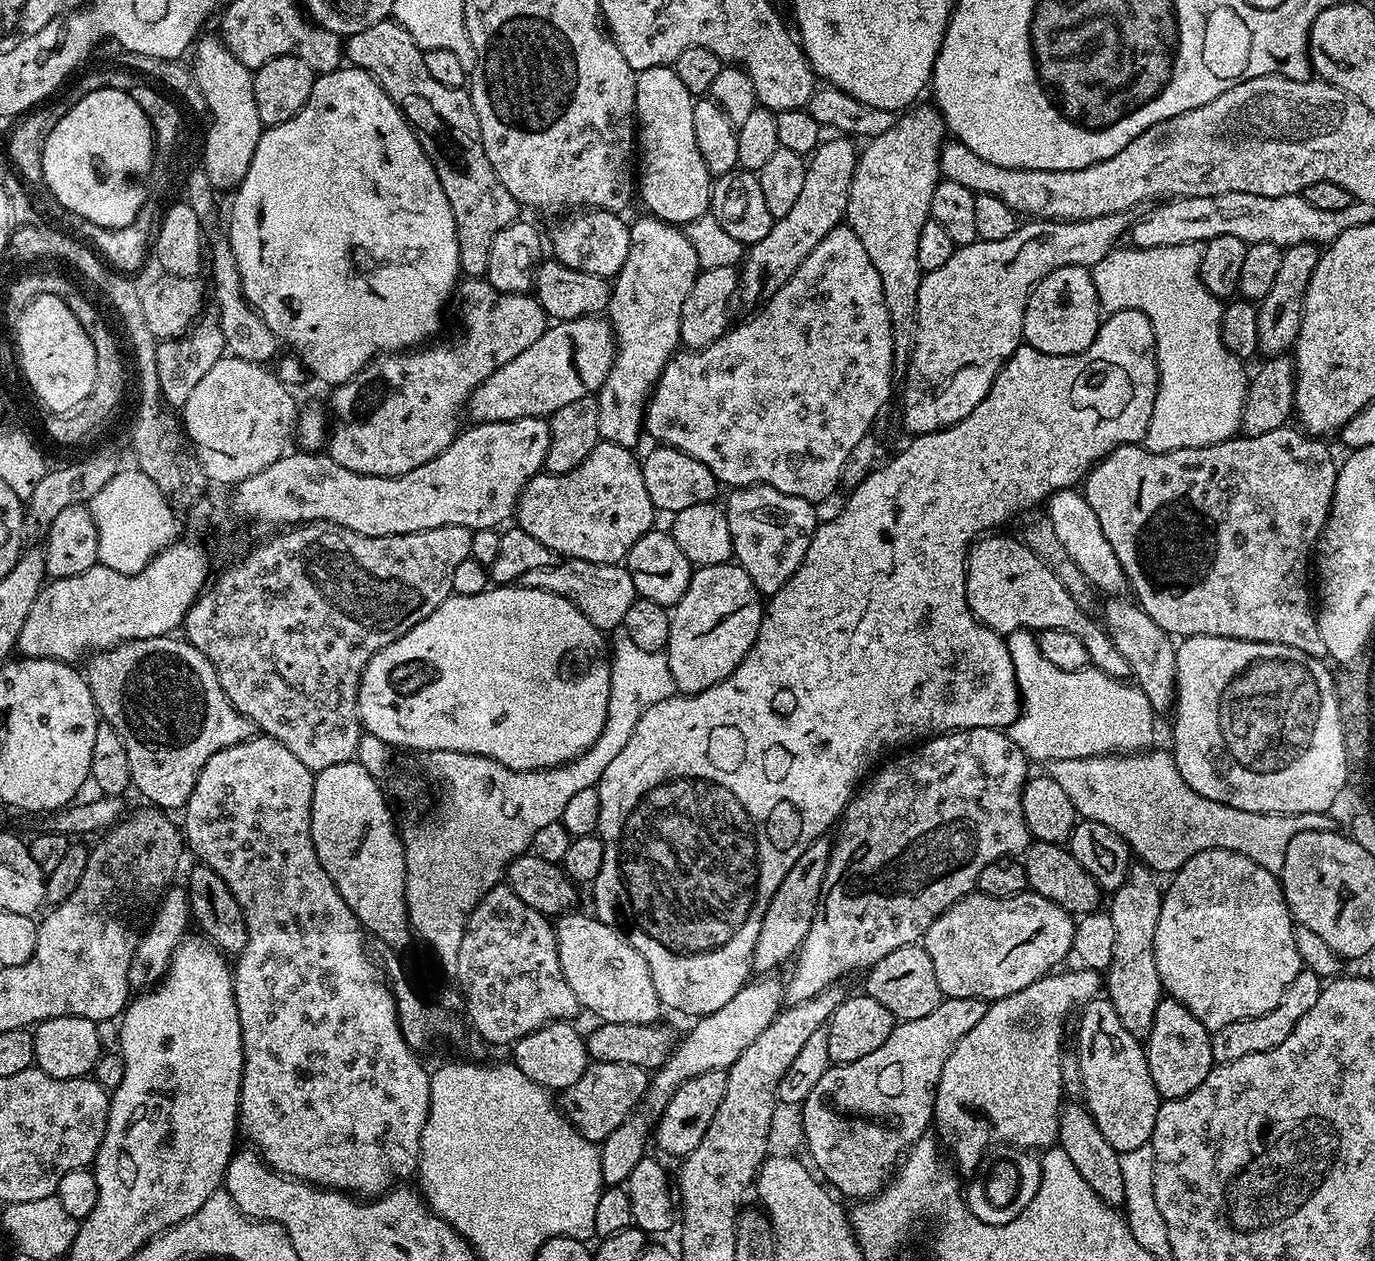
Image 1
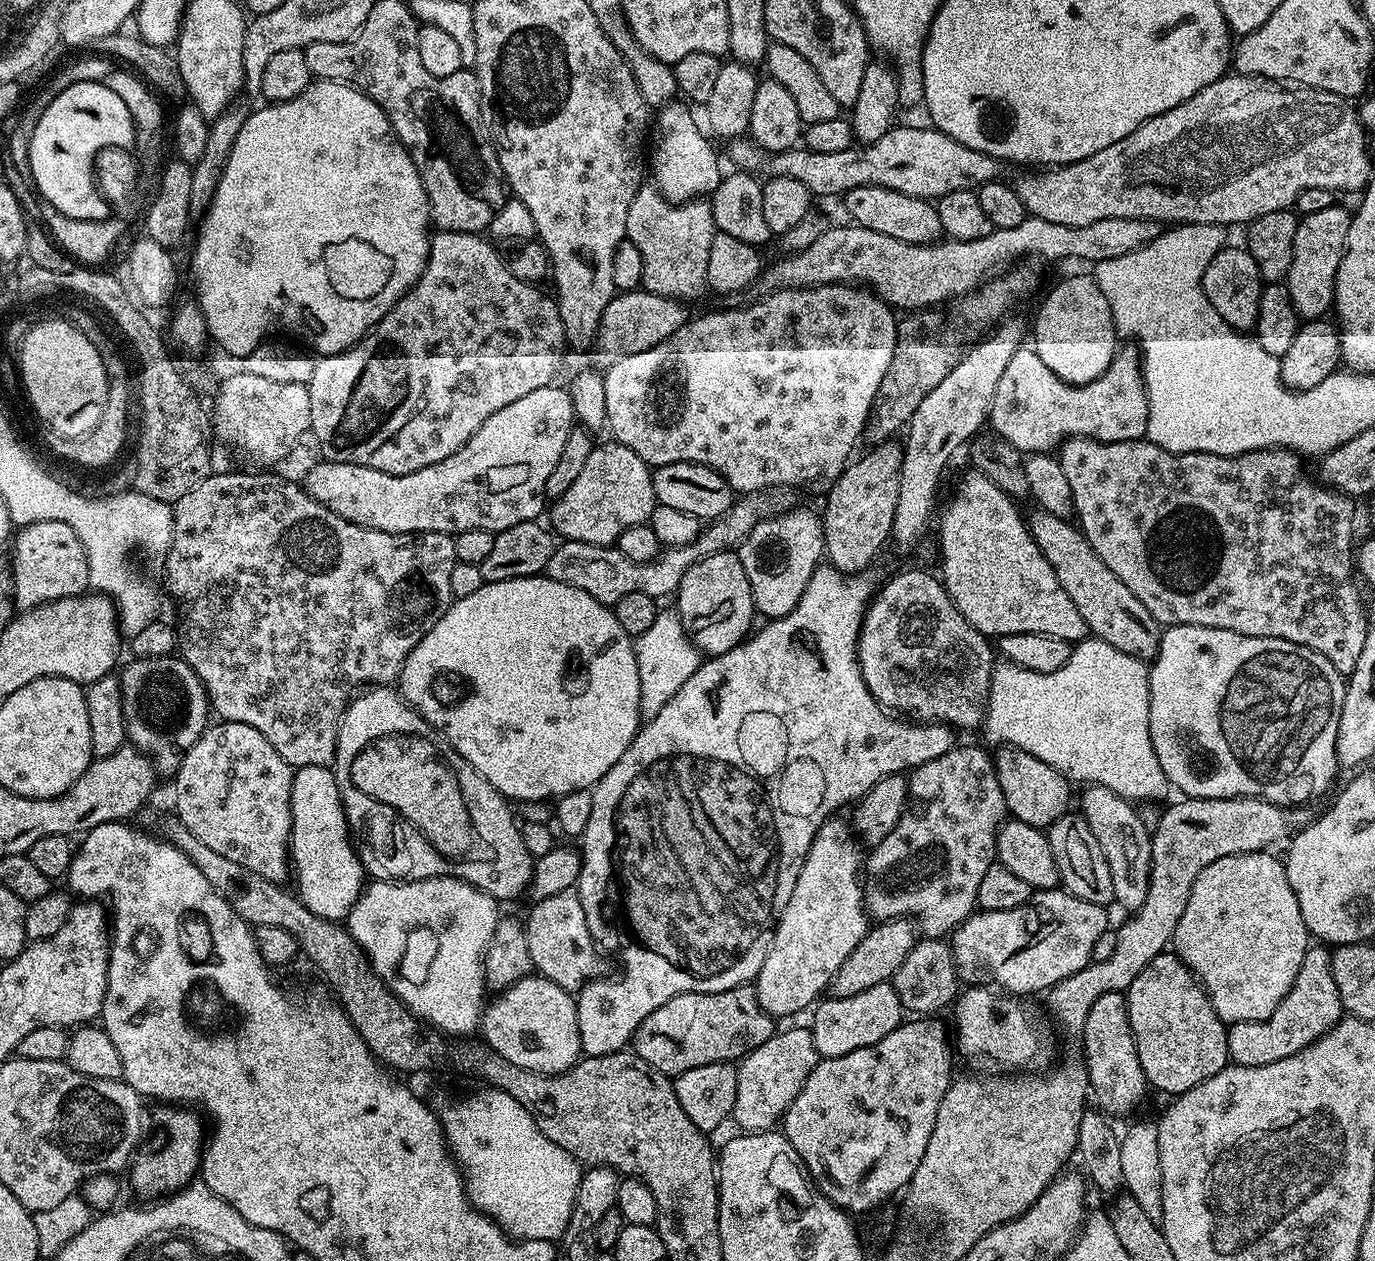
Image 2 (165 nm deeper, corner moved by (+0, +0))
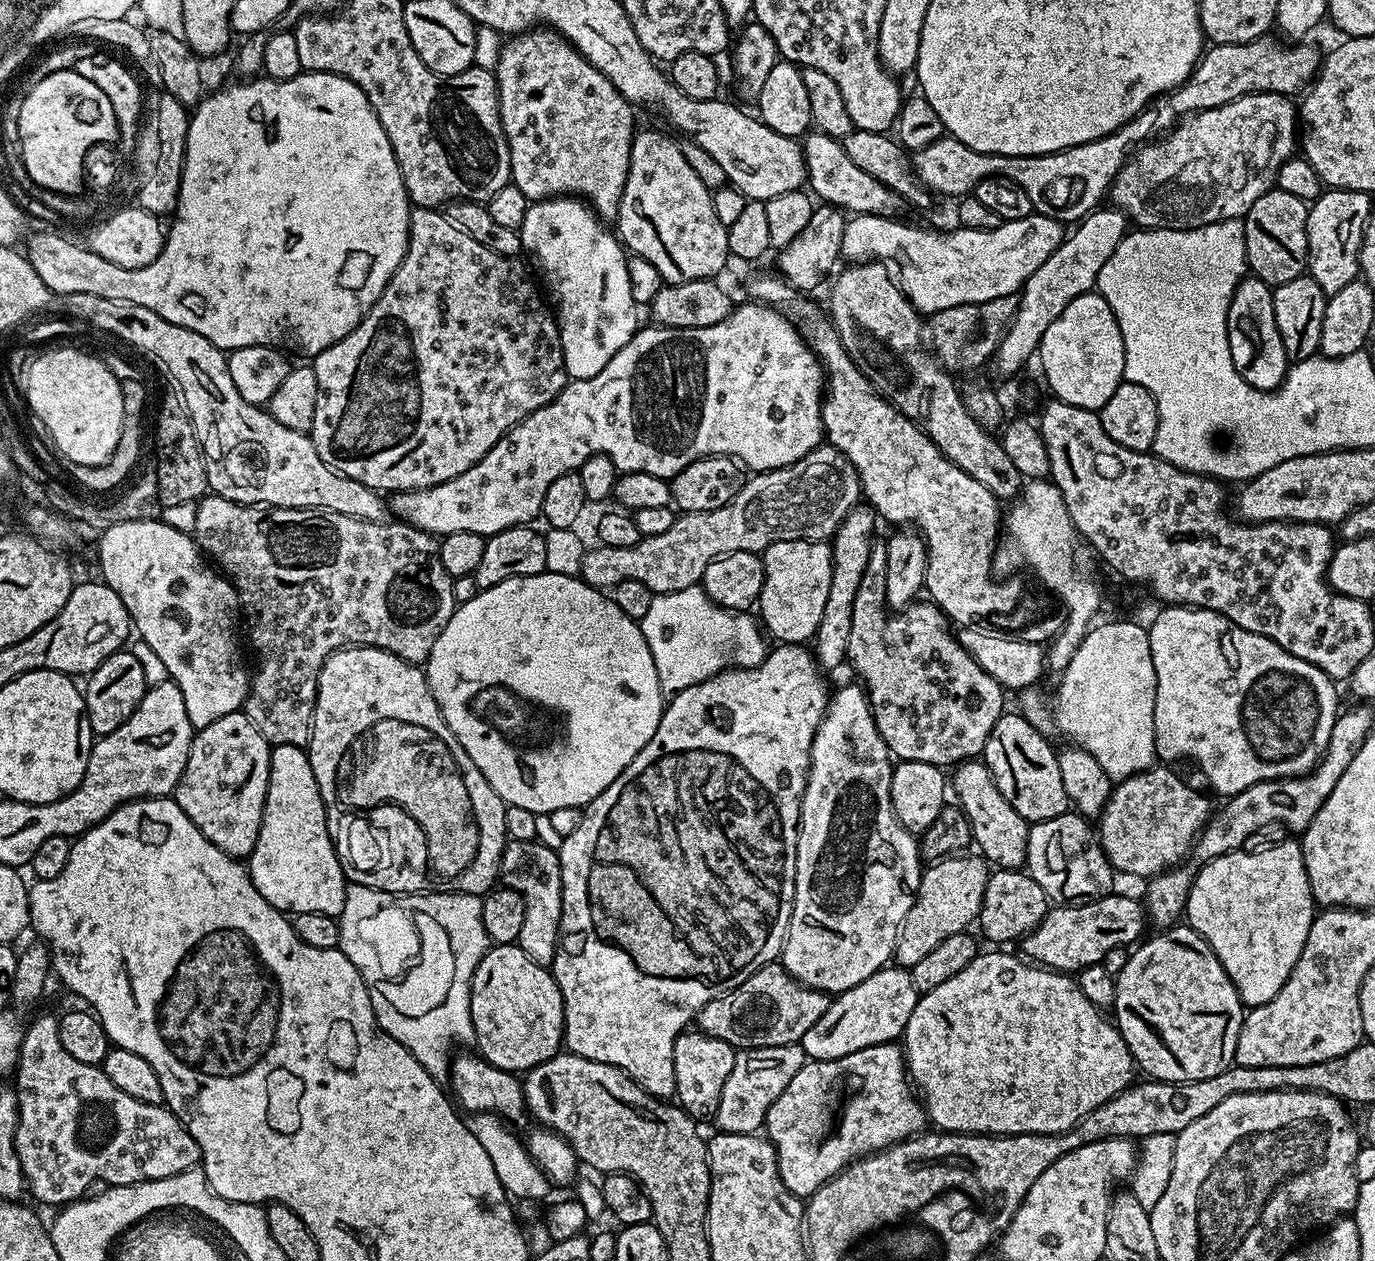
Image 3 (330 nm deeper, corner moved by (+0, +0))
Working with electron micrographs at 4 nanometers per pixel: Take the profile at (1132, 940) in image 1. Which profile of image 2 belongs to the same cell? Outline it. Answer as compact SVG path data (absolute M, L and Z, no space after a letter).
M1089 784L1083 789L1080 796L1079 815L1084 817L1090 826L1090 834L1098 838L1098 846L1102 846L1102 854L1106 858L1106 866L1110 866L1110 882L1114 882L1113 901L1127 910L1134 910L1146 902L1146 890L1150 888L1150 866L1152 865L1152 834L1149 825L1144 825L1144 820L1135 812L1133 801L1114 794L1106 786Z

